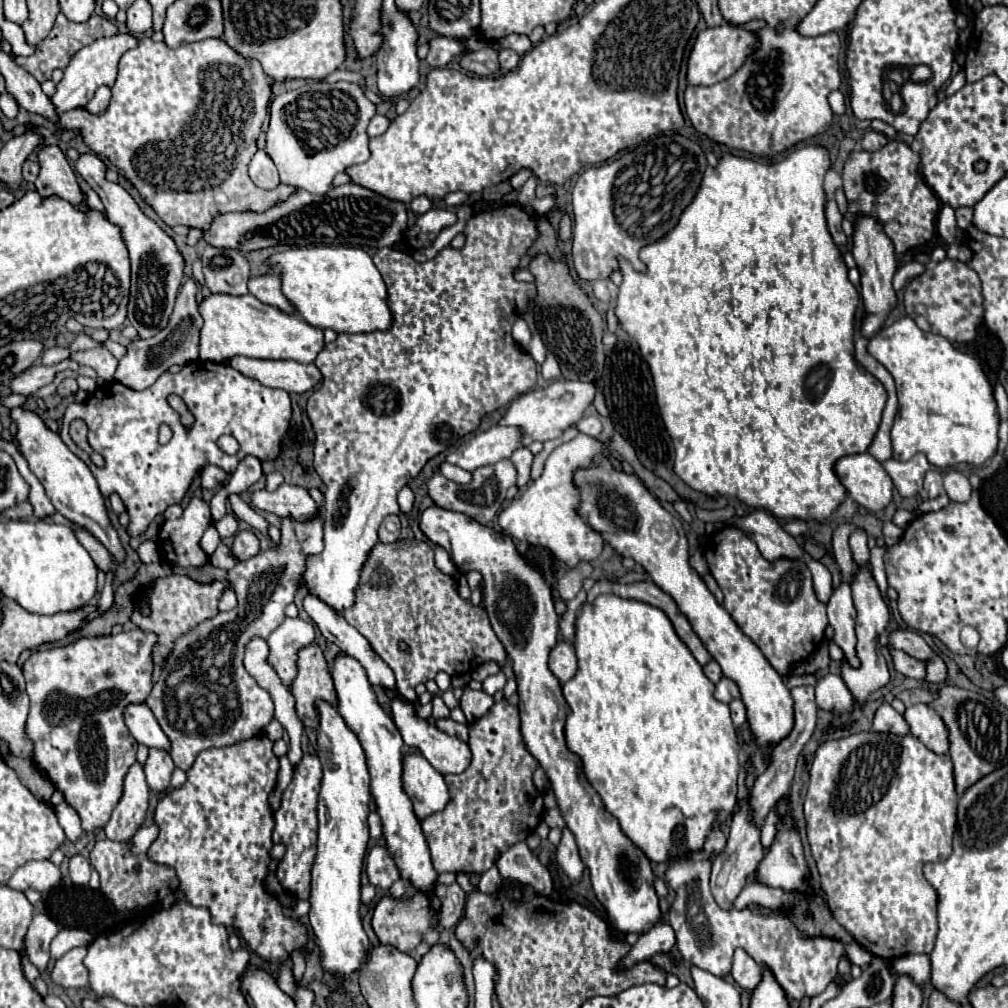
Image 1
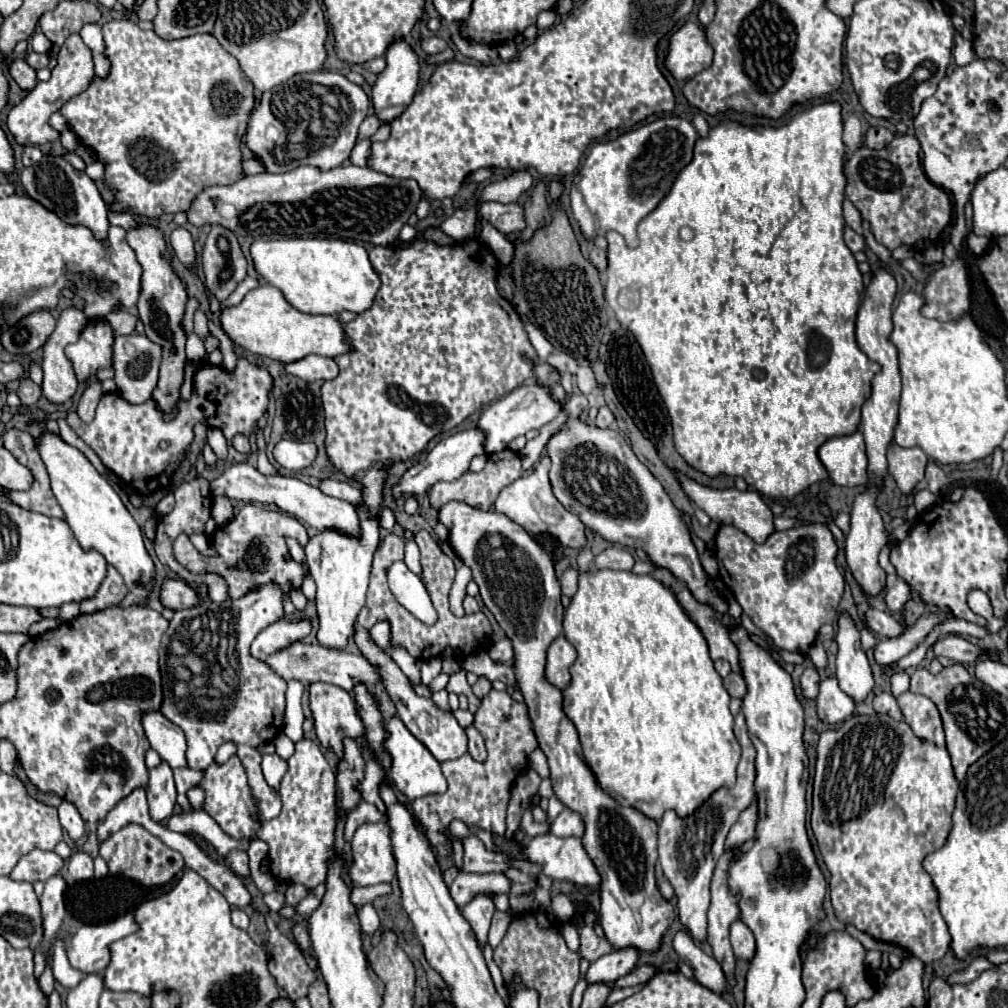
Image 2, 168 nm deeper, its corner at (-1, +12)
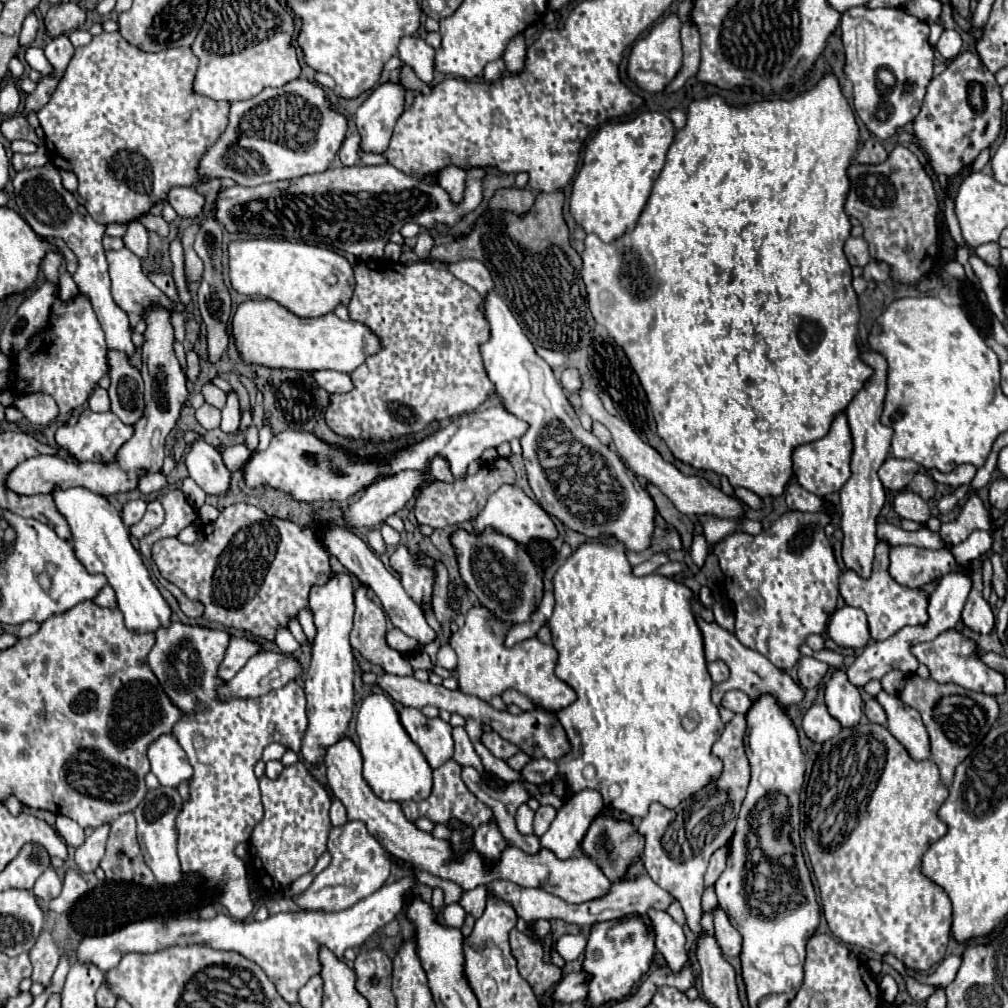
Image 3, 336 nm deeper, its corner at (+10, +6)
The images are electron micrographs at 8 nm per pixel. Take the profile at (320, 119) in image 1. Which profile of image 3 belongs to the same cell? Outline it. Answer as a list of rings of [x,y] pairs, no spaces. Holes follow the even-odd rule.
[[[294,79],[284,87],[266,87],[252,99],[230,103],[230,123],[220,139],[198,163],[200,183],[208,179],[234,179],[242,187],[298,179],[306,173],[326,171],[346,133],[346,117],[332,111],[320,85]]]

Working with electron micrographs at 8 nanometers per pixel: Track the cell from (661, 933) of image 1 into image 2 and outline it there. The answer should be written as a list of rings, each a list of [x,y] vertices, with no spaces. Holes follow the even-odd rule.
[[[625,947],[625,949],[617,949],[609,955],[599,957],[597,961],[593,961],[589,965],[587,971],[587,983],[589,981],[605,981],[611,983],[617,977],[623,977],[625,973],[629,973],[637,961],[641,957],[641,951],[637,951],[635,947]]]

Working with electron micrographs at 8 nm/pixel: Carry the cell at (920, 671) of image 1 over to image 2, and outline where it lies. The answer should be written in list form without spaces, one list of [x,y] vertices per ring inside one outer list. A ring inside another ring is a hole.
[[[949,635],[945,639],[939,639],[933,645],[933,653],[935,653],[935,657],[947,657],[947,659],[953,659],[957,663],[965,663],[965,661],[971,663],[977,659],[979,647],[971,645],[969,641],[965,641],[961,637]]]

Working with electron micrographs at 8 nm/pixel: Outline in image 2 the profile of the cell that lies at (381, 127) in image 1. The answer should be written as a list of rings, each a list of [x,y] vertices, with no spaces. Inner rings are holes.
[[[375,113],[367,115],[367,117],[365,117],[365,121],[361,123],[361,129],[359,129],[359,141],[363,141],[363,139],[371,137],[371,135],[379,129],[379,125],[381,125],[381,121],[379,121],[379,117],[377,117]]]

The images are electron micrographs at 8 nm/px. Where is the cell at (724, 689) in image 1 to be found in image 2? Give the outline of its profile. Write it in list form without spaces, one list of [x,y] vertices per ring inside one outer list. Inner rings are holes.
[[[729,673],[725,679],[723,679],[723,685],[725,685],[725,689],[727,689],[727,693],[731,695],[731,697],[743,697],[745,695],[745,691],[747,691],[747,685],[745,685],[745,681],[743,681],[743,677],[739,675],[739,673]]]

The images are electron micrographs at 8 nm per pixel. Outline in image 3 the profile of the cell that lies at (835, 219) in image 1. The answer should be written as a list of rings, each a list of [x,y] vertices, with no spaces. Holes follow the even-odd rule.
[[[850,237],[846,241],[844,253],[848,257],[848,263],[852,267],[864,267],[870,261],[870,253],[868,253],[868,245],[862,237]]]

